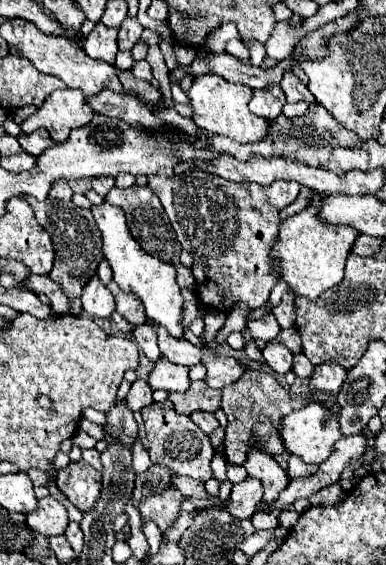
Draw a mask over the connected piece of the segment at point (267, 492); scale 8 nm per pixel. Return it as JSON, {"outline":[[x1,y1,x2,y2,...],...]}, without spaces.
{"outline":[[252,450,252,454,248,454,248,462,244,464,244,468,246,468,248,476,262,482,262,486,264,486,262,502,266,502,272,508,272,504,278,500,280,492,290,482,286,472,280,468,280,464,272,456,260,454,260,450]]}

